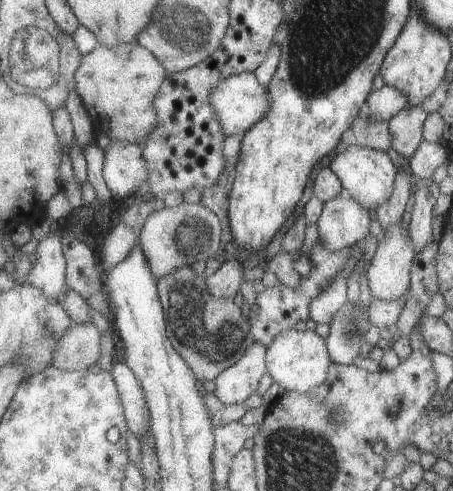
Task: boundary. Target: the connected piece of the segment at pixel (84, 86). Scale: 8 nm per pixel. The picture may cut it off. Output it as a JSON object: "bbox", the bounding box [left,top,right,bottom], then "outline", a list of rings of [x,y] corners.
{"bbox":[76,42,168,147],"outline":[[[139,42],[112,48],[97,45],[85,54],[76,73],[76,89],[89,110],[97,135],[104,131],[111,139],[145,147],[158,124],[155,101],[168,74],[160,59]]]}

